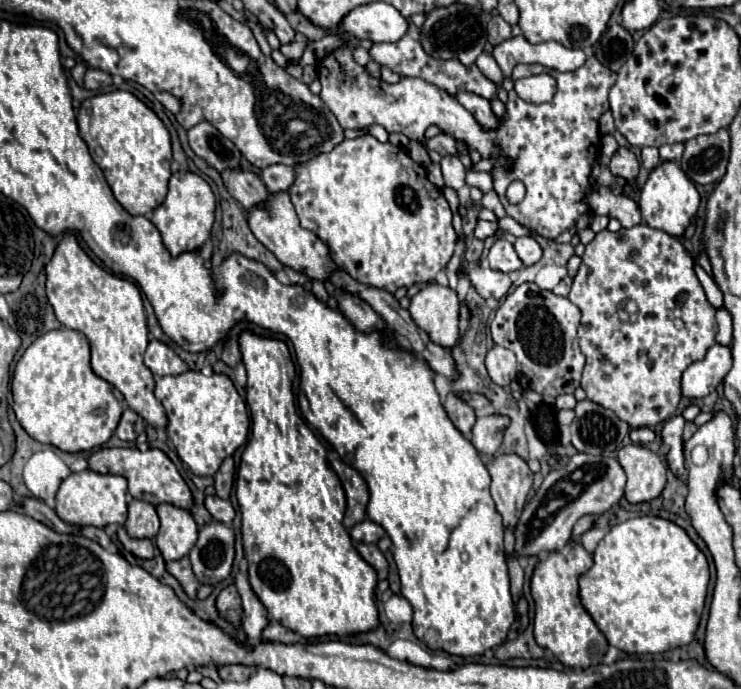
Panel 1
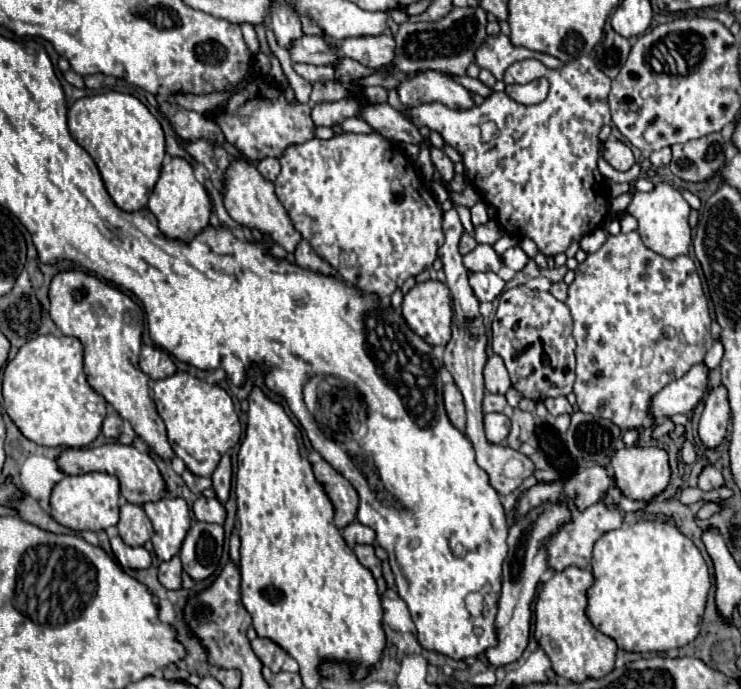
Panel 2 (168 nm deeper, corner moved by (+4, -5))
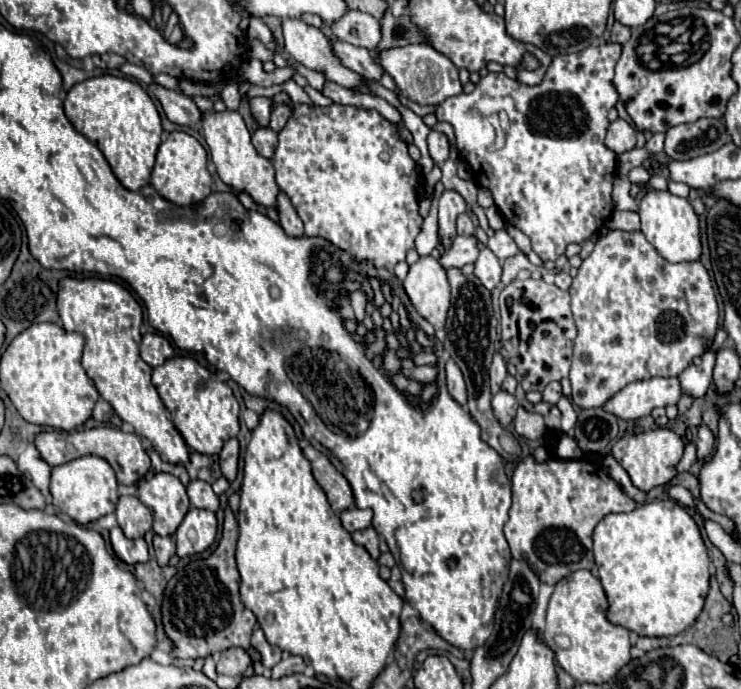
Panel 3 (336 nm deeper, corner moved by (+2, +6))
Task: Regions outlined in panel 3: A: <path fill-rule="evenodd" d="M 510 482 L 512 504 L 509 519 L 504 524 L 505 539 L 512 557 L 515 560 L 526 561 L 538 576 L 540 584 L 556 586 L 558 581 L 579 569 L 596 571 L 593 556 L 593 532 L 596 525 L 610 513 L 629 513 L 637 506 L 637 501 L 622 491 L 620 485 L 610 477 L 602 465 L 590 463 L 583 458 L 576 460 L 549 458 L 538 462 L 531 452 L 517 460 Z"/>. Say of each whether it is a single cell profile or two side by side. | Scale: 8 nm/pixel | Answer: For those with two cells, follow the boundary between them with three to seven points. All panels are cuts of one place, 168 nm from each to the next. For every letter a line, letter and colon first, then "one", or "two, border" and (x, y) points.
A: one

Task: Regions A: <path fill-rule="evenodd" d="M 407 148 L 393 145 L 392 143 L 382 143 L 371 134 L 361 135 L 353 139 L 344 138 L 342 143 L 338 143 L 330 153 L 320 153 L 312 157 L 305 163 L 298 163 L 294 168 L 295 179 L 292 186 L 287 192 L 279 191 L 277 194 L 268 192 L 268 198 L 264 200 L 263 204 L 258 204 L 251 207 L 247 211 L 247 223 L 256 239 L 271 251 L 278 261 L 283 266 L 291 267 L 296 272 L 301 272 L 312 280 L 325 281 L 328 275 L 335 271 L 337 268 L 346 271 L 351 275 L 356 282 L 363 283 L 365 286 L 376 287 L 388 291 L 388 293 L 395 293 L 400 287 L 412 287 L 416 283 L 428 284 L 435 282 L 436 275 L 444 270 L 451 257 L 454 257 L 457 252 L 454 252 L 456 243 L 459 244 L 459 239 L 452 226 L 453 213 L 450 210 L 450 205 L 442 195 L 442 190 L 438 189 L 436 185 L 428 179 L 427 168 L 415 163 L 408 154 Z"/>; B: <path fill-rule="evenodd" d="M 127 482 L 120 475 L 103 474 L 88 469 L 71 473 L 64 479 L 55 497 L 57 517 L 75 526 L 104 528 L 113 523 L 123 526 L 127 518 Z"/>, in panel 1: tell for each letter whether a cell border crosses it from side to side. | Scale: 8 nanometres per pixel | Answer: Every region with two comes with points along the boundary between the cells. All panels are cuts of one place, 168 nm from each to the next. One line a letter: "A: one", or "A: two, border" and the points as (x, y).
A: two, border (287, 192), (299, 223), (311, 230), (325, 244), (331, 260), (337, 267)
B: one

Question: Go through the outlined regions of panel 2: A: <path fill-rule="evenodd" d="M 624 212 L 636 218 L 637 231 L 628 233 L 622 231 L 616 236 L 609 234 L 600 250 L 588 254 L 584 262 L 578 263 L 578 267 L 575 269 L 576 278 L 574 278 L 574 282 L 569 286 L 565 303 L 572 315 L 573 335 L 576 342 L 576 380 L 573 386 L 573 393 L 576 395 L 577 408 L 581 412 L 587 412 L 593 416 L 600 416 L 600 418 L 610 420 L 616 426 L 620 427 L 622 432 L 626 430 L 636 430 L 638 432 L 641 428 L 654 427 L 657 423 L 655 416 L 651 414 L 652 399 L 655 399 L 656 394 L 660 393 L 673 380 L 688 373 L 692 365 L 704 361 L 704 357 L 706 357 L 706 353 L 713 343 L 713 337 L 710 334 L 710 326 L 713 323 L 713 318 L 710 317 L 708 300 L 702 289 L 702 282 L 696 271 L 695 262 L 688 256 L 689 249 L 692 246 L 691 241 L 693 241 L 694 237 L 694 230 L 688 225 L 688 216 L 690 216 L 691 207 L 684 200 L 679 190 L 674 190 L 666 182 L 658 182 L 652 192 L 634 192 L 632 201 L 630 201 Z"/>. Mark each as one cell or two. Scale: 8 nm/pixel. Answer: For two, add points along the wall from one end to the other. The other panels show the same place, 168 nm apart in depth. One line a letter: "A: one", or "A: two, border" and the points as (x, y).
A: two, border (637, 230), (641, 240), (658, 253), (670, 258), (680, 254), (687, 255)

